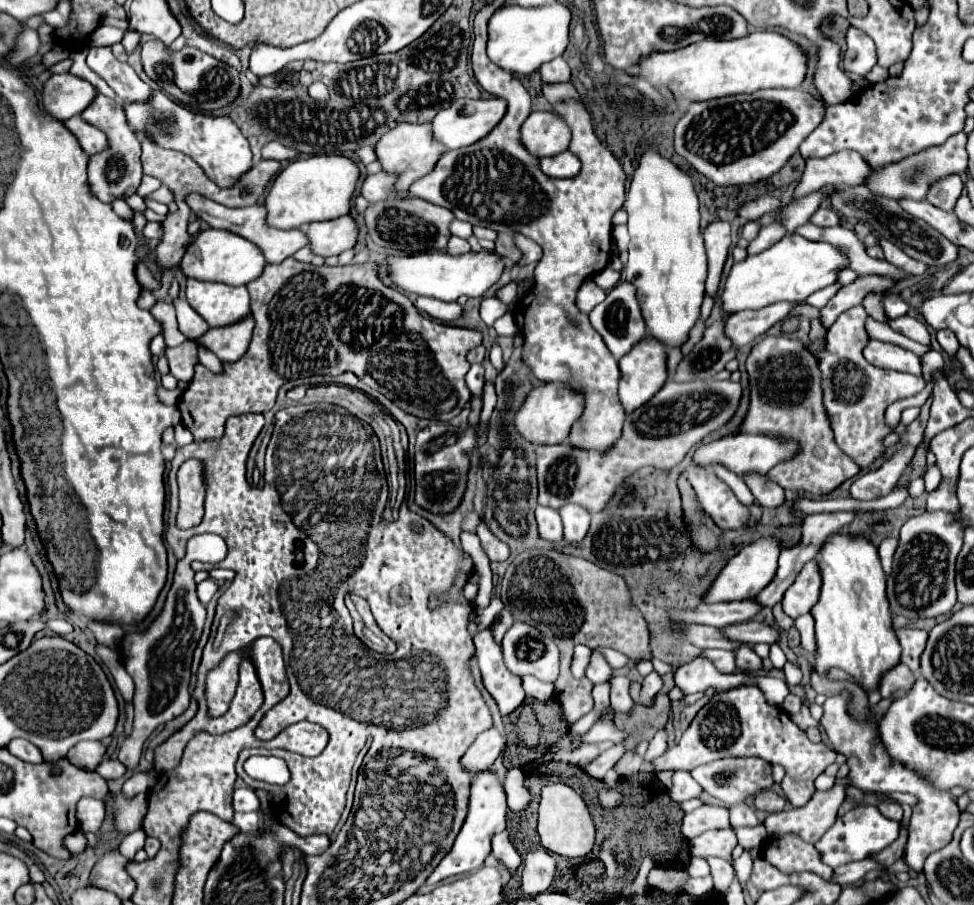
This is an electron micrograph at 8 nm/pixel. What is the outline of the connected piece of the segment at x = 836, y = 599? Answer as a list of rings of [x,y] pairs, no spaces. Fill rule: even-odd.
[[[838,532],[838,534],[832,534],[822,544],[820,558],[816,562],[822,576],[822,588],[820,588],[818,602],[810,610],[810,614],[816,620],[816,644],[818,644],[814,670],[820,676],[824,676],[826,670],[840,668],[850,676],[854,676],[860,684],[878,688],[880,676],[888,668],[894,668],[900,662],[900,644],[896,644],[896,636],[890,620],[890,608],[886,600],[886,574],[880,566],[878,550],[864,534]]]

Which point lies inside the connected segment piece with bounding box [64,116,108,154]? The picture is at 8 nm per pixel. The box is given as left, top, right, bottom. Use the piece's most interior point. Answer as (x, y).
(93, 140)

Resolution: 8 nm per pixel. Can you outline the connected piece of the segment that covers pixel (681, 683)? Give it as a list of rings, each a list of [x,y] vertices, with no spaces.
[[[696,656],[694,660],[678,668],[674,674],[674,680],[676,680],[676,686],[682,688],[686,694],[704,692],[706,688],[714,688],[720,692],[720,690],[736,688],[742,684],[742,678],[720,674],[714,668],[714,664],[708,662],[704,656]]]

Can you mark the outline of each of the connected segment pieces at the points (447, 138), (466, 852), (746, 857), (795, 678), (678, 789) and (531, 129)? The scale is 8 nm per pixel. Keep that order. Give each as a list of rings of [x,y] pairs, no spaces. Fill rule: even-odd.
[[[502,98],[458,100],[432,120],[434,136],[446,148],[464,148],[464,146],[470,146],[470,144],[482,140],[484,136],[488,136],[494,130],[494,126],[504,118],[504,114],[506,114],[506,100],[502,100]]]
[[[492,770],[478,772],[472,780],[472,794],[470,794],[470,806],[468,806],[468,818],[452,846],[452,850],[442,858],[442,862],[434,868],[434,872],[428,876],[424,886],[434,886],[440,880],[456,874],[464,874],[470,870],[478,870],[486,856],[490,854],[490,840],[496,832],[506,828],[506,814],[508,814],[508,804],[506,804],[506,792],[502,786],[502,780]]]
[[[744,850],[744,854],[740,858],[734,860],[734,870],[736,870],[736,876],[738,876],[740,884],[744,886],[750,880],[750,874],[752,874],[752,858],[750,858],[750,854],[746,850]]]
[[[787,661],[784,665],[783,672],[785,674],[786,683],[789,687],[801,685],[802,672],[797,665]]]
[[[684,770],[674,772],[672,788],[670,788],[670,798],[672,798],[674,802],[684,802],[684,800],[700,798],[702,792],[704,792],[704,790],[702,790],[700,784],[690,776],[690,772],[684,772]]]
[[[532,112],[522,128],[522,144],[538,158],[568,150],[570,138],[570,126],[554,112]]]

